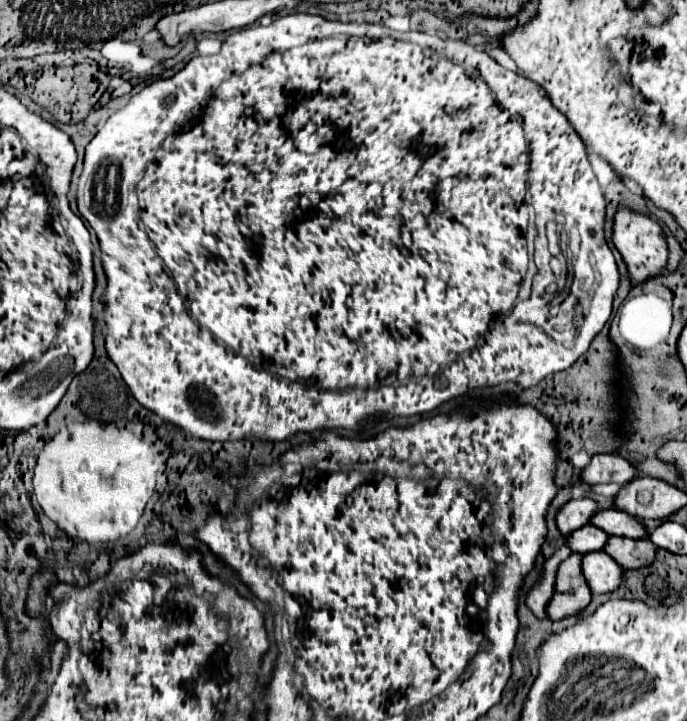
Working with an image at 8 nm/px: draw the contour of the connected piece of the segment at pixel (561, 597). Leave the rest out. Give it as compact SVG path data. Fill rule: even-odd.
M570 554L558 568L556 590L548 604L548 618L562 620L582 612L592 600L592 592L582 574L582 554Z

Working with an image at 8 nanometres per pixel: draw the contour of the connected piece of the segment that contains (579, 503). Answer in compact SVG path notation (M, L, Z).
M592 498L584 500L570 500L556 516L556 524L562 532L562 536L570 536L574 530L582 528L590 522L594 514L600 512L600 506Z

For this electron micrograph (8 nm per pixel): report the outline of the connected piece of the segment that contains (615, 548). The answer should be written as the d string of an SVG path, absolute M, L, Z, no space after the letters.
M612 536L604 548L622 568L646 568L656 560L656 546L650 540L632 540Z

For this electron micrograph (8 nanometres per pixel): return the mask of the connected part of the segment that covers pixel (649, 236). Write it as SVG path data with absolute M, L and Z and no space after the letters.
M618 206L616 214L614 214L612 242L628 266L628 278L630 278L632 286L644 284L650 278L658 278L658 276L666 274L666 264L668 264L666 234L664 234L662 226L656 220L652 220L648 214L636 212L628 206Z

